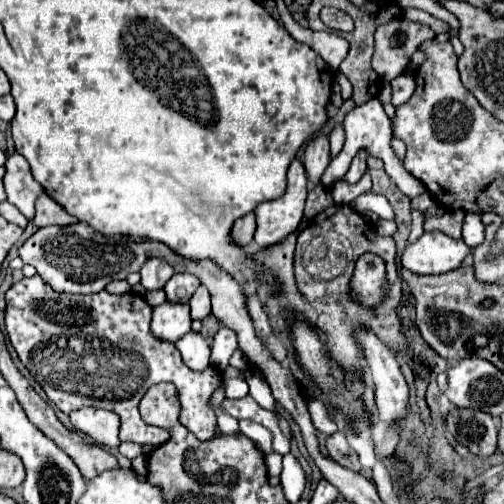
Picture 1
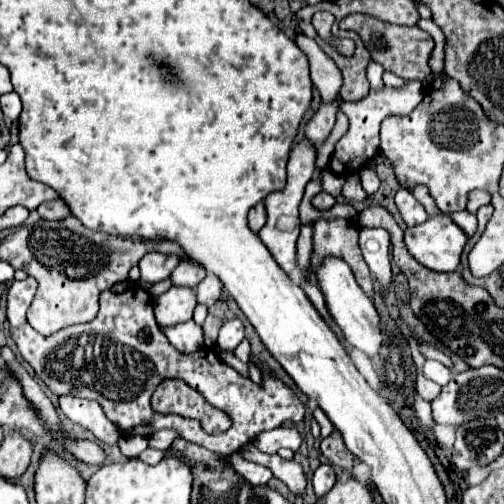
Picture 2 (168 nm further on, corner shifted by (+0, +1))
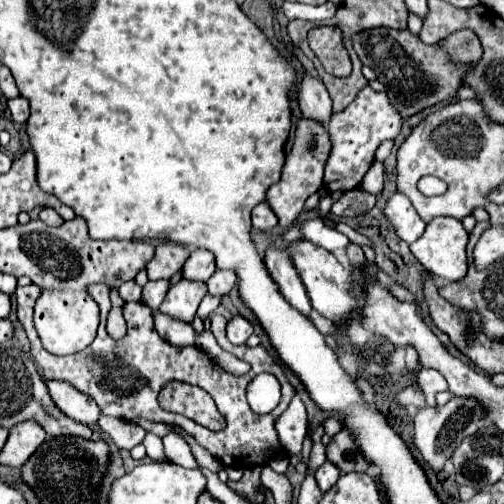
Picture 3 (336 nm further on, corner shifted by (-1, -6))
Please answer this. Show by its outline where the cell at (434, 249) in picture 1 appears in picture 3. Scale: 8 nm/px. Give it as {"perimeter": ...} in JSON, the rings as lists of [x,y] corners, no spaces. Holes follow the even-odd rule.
{"perimeter":[[[439,216],[435,220],[431,220],[423,232],[423,236],[419,240],[415,240],[411,244],[411,252],[415,254],[415,258],[435,276],[441,276],[449,282],[461,280],[467,274],[467,232],[461,224],[461,220],[451,218],[451,216]]]}

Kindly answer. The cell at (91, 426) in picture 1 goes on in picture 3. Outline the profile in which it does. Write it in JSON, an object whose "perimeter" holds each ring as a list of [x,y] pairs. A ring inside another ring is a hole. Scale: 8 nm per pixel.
{"perimeter":[[[47,380],[47,388],[61,412],[65,412],[73,420],[87,424],[87,426],[97,424],[101,412],[95,400],[91,400],[87,394],[79,392],[77,388],[73,388],[71,384],[63,380]]]}

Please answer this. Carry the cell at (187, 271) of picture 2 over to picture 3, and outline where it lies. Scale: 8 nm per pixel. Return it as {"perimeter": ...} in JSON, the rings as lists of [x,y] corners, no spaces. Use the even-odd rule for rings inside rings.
{"perimeter":[[[197,248],[191,252],[191,256],[187,258],[185,266],[183,266],[183,276],[189,280],[209,280],[211,274],[217,270],[215,266],[215,256],[209,250]]]}

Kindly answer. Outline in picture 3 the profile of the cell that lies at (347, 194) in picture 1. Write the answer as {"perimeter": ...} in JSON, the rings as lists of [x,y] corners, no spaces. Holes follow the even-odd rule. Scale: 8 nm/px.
{"perimeter":[[[375,160],[375,162],[371,164],[371,168],[369,168],[369,172],[365,174],[365,180],[363,180],[363,184],[361,184],[361,190],[379,196],[381,190],[383,190],[383,172],[385,172],[383,162]]]}

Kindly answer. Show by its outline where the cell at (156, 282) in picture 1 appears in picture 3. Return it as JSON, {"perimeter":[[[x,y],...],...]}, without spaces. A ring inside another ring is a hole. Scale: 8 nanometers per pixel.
{"perimeter":[[[159,244],[155,248],[155,256],[147,264],[149,280],[161,280],[171,278],[177,270],[183,268],[185,260],[189,258],[189,250],[179,244]]]}

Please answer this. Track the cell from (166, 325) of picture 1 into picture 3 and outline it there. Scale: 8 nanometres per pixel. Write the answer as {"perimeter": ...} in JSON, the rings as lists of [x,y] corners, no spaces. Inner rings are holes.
{"perimeter":[[[181,278],[177,284],[173,284],[161,304],[161,312],[183,320],[183,322],[193,322],[193,316],[197,312],[199,302],[207,294],[207,284],[205,282],[195,282]]]}

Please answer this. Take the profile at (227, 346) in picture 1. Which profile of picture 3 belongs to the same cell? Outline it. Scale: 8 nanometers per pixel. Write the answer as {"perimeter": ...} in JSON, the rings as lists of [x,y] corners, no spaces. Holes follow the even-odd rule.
{"perimeter":[[[237,314],[227,322],[227,338],[231,344],[245,344],[251,334],[253,334],[253,326],[243,316]]]}

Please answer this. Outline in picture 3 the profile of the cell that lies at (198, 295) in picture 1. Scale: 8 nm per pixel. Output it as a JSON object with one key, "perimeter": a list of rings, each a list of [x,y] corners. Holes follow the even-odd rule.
{"perimeter":[[[217,270],[217,272],[207,280],[209,294],[213,294],[213,296],[225,296],[225,294],[229,294],[229,290],[235,286],[235,282],[237,282],[235,272],[231,272],[231,270]]]}

